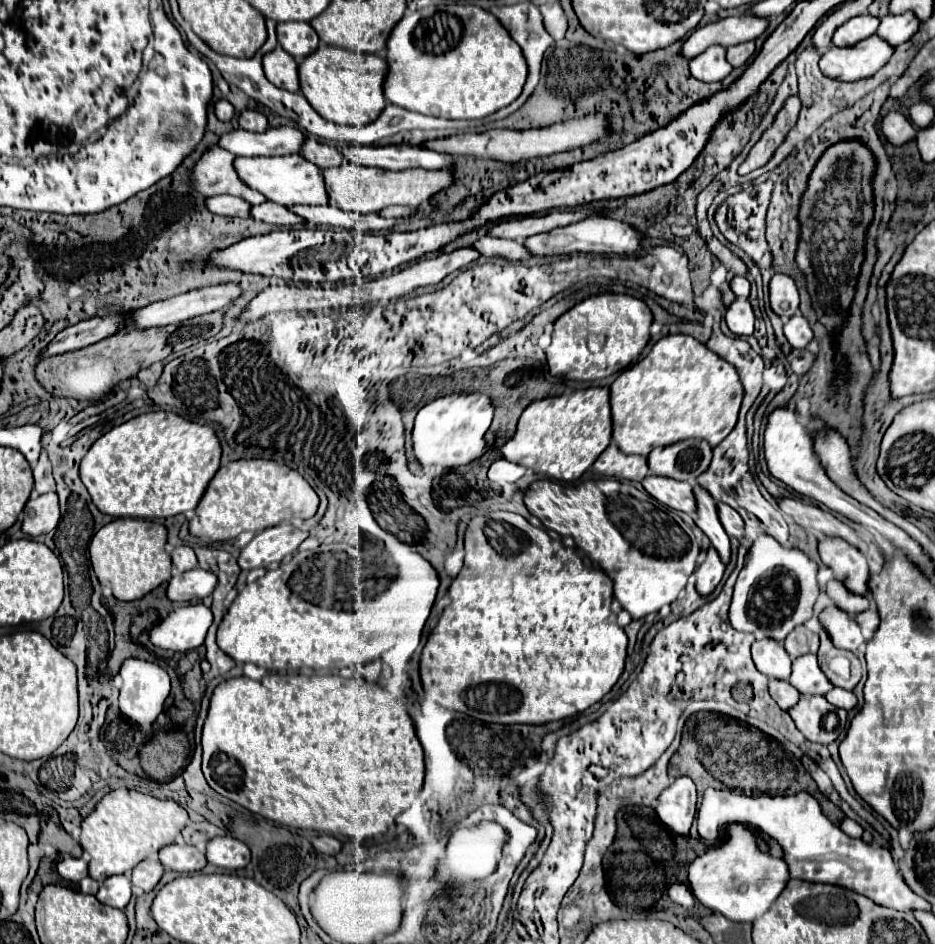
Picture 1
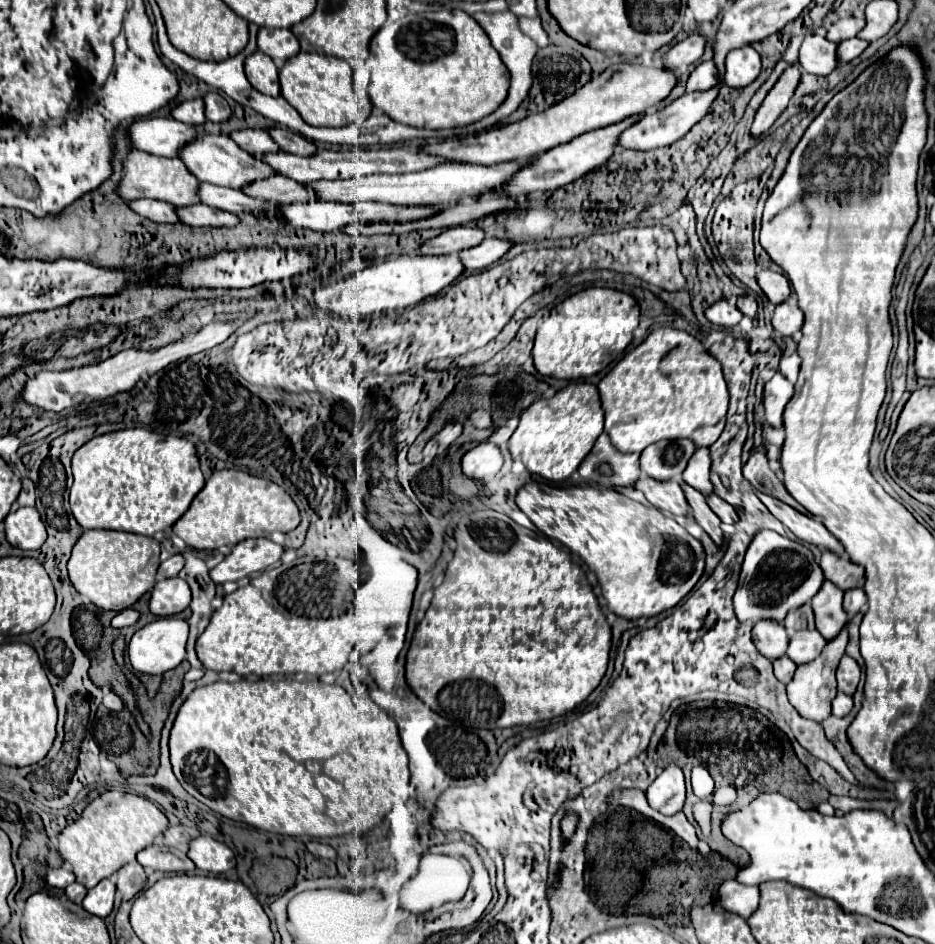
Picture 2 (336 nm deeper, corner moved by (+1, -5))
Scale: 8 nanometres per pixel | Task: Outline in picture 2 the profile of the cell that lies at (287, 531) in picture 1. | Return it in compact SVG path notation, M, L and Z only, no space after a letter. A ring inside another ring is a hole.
M269 538L243 540L231 550L231 554L221 564L211 570L211 578L217 584L225 584L229 580L237 582L257 570L265 570L271 564L279 562L283 552L285 548Z

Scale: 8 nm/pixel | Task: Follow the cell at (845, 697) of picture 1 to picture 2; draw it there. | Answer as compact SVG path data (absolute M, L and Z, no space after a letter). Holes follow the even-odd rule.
M839 692L837 696L835 696L835 700L833 700L833 716L845 716L845 714L849 714L851 712L851 708L853 708L853 698L851 696L847 696L847 694L843 694L843 692Z

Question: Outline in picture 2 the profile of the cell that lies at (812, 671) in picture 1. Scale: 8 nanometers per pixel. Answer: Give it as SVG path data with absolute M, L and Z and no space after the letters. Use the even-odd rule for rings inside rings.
M799 630L797 634L791 636L789 648L787 648L787 656L797 666L809 664L821 654L825 644L827 644L825 638L821 638L821 634L817 630Z

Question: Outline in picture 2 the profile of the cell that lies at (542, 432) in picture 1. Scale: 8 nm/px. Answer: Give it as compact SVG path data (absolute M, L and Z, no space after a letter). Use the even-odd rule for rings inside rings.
M575 382L559 390L549 400L533 402L523 412L519 428L509 438L509 452L513 460L521 460L531 474L551 482L565 482L573 472L577 472L577 466L603 431L604 411L597 386Z

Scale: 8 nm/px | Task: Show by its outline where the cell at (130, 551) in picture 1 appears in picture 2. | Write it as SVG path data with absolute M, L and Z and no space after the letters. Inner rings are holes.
M87 530L73 546L73 554L67 564L69 578L77 592L91 598L95 606L121 612L133 606L145 592L155 586L159 550L159 542L151 536L111 530Z

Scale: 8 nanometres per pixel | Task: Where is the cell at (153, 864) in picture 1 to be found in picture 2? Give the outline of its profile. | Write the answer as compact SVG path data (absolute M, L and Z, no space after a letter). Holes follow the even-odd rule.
M129 862L125 868L117 872L117 888L123 892L123 900L131 900L137 892L145 888L147 876L139 862Z

